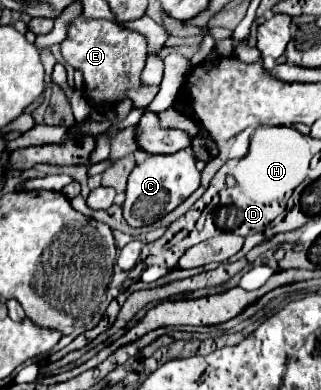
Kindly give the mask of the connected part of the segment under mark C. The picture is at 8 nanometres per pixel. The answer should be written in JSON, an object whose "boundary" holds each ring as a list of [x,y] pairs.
{"boundary":[[[190,147],[172,155],[148,155],[146,161],[136,165],[128,177],[126,199],[122,203],[124,219],[130,227],[152,225],[160,217],[174,211],[198,187],[200,187],[200,171],[196,167],[194,151]]]}

